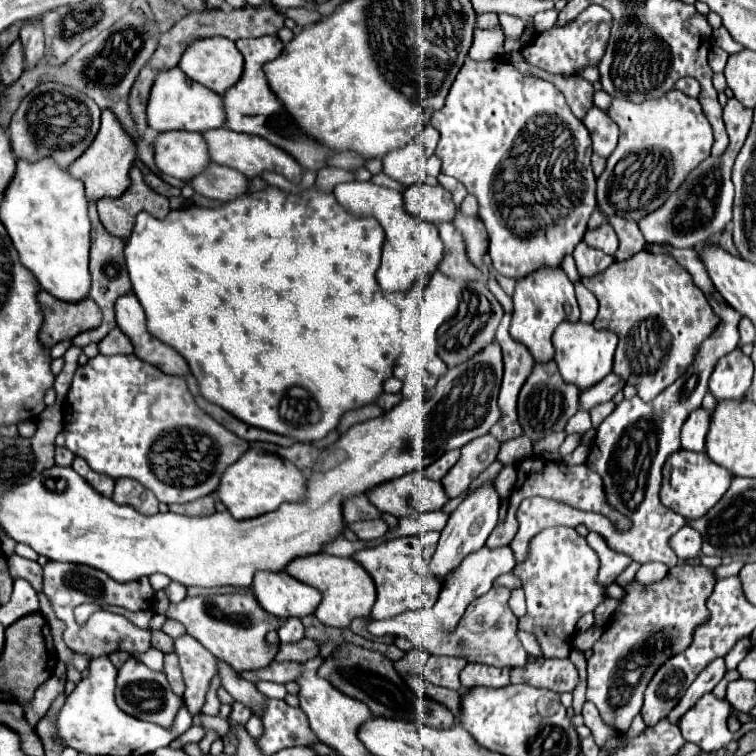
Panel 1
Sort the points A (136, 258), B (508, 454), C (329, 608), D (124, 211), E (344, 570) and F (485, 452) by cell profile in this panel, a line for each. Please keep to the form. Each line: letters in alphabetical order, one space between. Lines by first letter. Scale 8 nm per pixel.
A
B
C E
D
F

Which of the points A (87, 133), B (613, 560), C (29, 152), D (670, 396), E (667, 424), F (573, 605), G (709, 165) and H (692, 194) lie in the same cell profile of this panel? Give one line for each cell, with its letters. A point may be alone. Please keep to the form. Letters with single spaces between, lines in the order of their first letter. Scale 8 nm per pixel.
A C
B
D E
F
G H

